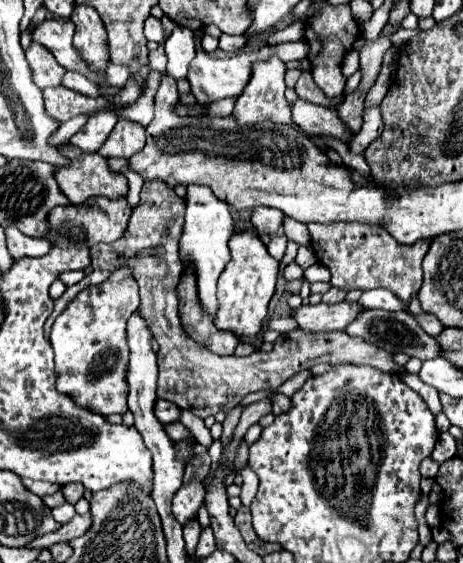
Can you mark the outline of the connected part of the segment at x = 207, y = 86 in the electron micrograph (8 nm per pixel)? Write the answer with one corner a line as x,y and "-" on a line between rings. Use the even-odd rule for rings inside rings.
303,40
285,42
277,44
277,46
261,46
257,50
241,52
241,56
231,56
231,58
209,58
207,54
203,54
203,50
199,50
195,60
189,64
187,80
189,80
191,92
199,104
209,104
209,102
223,100
223,98
237,98
243,92
243,88
247,86
255,62
267,60
269,56
280,56
284,62
303,60
307,56
307,52
309,52
309,46

